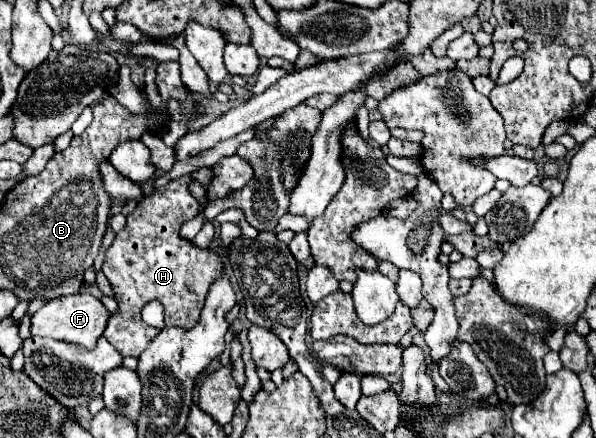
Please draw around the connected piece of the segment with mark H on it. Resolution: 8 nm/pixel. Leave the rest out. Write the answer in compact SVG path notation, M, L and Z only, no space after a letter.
M202 167L186 177L172 179L164 189L156 189L144 197L126 217L126 227L116 235L114 243L106 251L102 271L112 285L118 313L110 315L104 337L122 357L138 357L160 333L160 329L146 325L140 317L140 311L148 301L156 299L164 305L164 323L168 327L178 325L190 329L200 321L208 287L214 283L216 275L220 275L220 257L216 253L202 251L178 235L180 225L198 213L198 201L188 191L190 179L198 179L208 187L212 171Z

